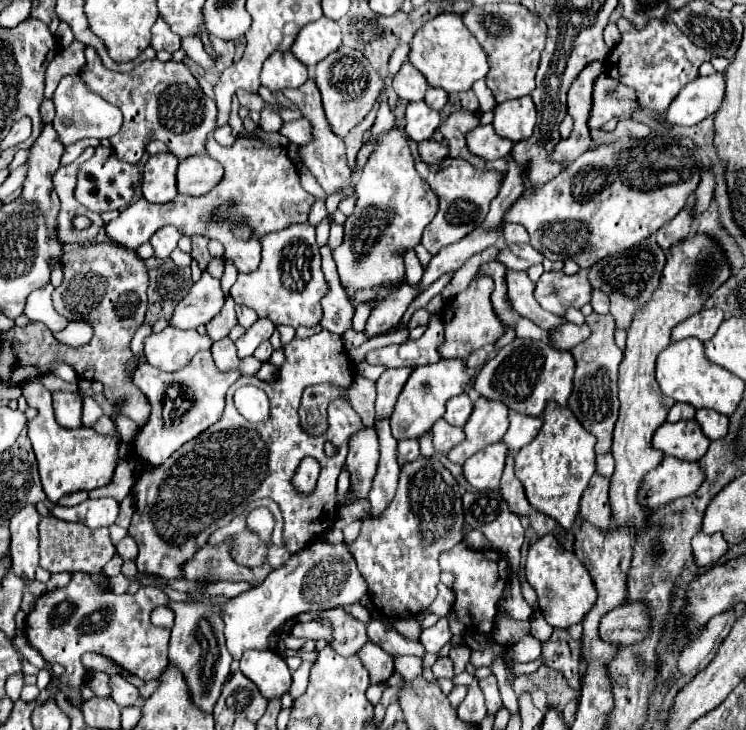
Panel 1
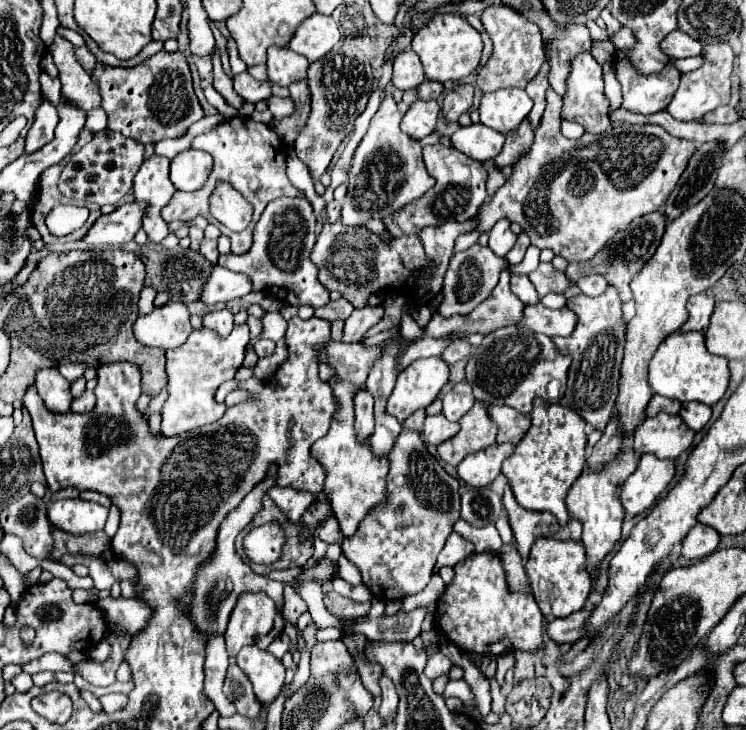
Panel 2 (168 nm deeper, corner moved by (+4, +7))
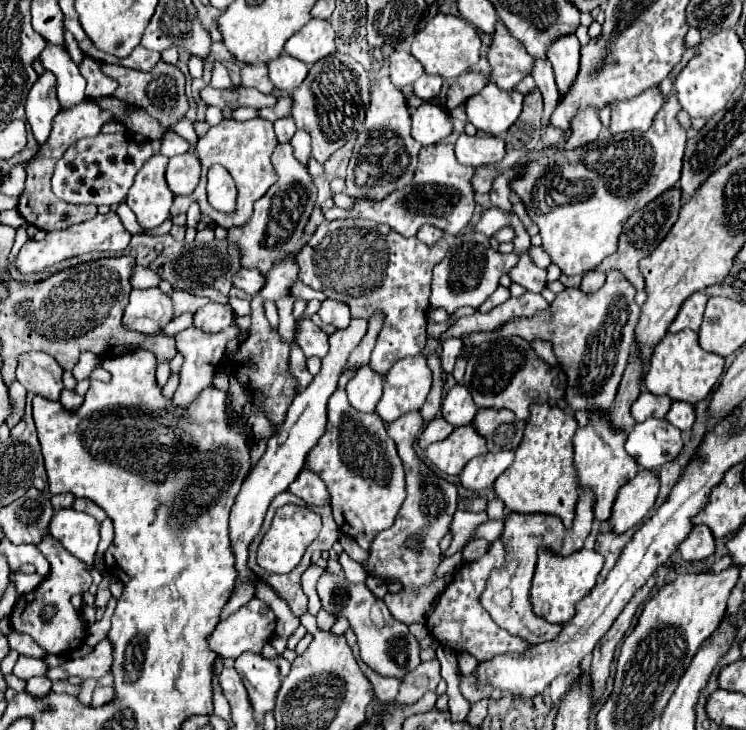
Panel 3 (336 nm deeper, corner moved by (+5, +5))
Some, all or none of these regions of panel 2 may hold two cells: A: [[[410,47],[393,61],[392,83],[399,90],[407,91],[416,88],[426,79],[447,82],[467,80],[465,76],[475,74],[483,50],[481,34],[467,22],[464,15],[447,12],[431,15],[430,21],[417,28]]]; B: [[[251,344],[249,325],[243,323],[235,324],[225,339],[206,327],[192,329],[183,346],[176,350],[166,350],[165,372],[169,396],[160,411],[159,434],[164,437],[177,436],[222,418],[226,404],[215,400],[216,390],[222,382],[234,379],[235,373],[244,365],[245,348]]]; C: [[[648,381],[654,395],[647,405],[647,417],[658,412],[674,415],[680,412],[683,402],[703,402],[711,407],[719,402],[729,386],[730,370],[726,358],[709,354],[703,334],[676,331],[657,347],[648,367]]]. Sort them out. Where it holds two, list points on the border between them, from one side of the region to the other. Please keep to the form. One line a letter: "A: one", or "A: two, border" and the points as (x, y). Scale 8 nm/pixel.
A: two, border (410, 47), (418, 57), (426, 78)
B: one
C: two, border (654, 394), (657, 393), (675, 398), (681, 403)

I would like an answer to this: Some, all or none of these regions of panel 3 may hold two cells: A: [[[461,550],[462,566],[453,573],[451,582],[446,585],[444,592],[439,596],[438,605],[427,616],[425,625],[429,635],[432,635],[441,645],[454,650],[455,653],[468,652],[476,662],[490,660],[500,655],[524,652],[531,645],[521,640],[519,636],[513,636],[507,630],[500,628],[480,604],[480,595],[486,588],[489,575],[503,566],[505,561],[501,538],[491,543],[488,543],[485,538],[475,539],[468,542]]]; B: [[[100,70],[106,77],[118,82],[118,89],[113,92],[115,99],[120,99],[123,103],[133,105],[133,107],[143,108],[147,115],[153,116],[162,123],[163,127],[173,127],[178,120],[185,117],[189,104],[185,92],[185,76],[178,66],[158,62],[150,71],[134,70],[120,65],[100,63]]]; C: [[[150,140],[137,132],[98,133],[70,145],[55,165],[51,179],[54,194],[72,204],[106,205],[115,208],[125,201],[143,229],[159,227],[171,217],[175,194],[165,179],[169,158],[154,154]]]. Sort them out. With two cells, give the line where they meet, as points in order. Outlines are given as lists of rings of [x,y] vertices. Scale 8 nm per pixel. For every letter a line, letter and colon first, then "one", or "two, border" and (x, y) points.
A: two, border (490, 543), (487, 550), (480, 557), (463, 562)
B: one
C: two, border (154, 154), (135, 174), (125, 195), (125, 200)

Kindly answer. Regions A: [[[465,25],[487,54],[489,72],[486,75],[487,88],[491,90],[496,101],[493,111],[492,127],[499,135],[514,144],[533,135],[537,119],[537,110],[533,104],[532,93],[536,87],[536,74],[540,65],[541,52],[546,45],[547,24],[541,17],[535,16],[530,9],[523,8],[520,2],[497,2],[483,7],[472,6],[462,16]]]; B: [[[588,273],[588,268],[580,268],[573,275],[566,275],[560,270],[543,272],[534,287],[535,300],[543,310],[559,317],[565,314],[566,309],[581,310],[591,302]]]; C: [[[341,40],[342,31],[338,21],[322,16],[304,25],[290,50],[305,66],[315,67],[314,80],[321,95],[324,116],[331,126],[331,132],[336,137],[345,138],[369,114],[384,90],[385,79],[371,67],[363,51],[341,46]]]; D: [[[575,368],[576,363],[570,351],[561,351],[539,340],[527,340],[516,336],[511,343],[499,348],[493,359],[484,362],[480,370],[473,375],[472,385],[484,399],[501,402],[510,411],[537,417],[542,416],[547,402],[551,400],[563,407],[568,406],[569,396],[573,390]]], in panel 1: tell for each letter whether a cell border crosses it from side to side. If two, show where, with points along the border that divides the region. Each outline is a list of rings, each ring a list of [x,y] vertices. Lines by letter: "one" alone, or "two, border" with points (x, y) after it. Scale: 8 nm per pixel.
A: two, border (529, 96), (525, 95), (496, 103)
B: one
C: two, border (340, 46), (323, 58), (315, 67)
D: one

